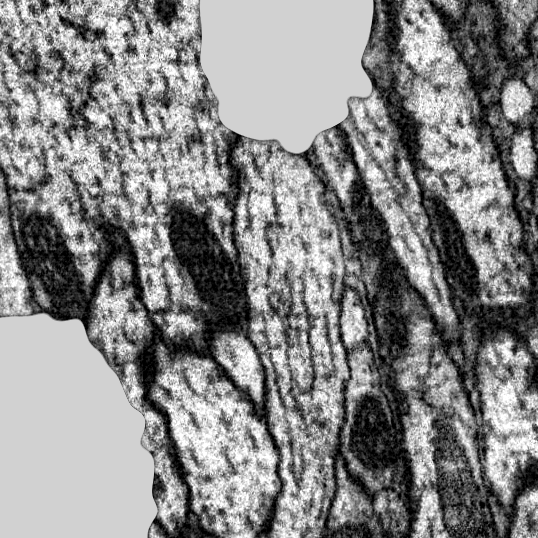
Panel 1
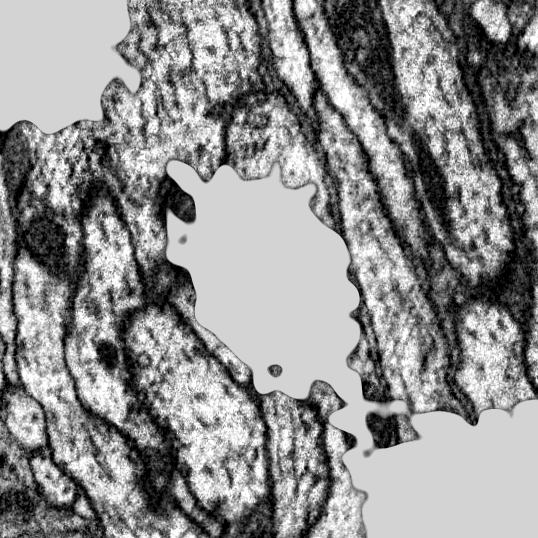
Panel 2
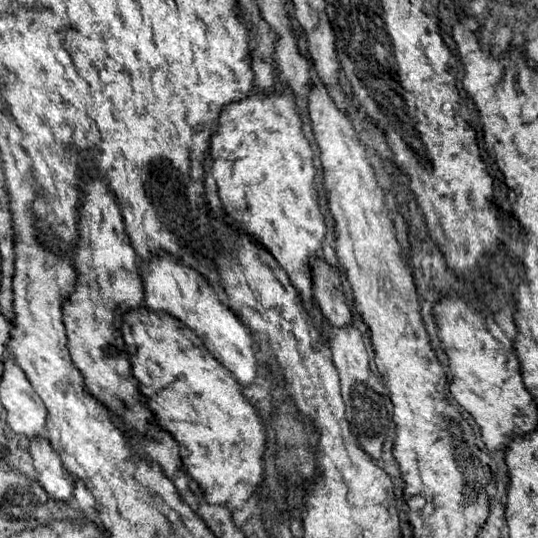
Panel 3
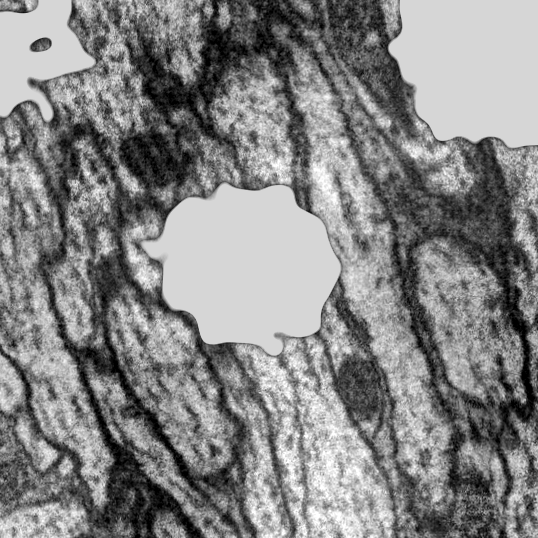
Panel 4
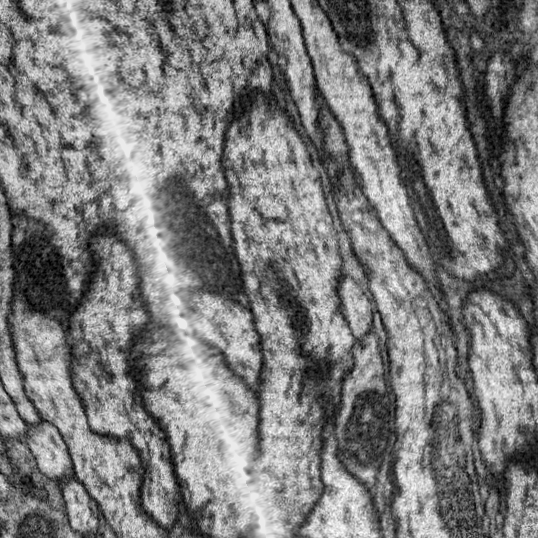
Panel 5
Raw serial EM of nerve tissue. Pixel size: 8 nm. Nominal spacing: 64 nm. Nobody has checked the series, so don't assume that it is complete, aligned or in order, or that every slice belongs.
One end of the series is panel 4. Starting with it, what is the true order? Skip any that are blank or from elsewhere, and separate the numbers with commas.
4, 3, 2, 5, 1

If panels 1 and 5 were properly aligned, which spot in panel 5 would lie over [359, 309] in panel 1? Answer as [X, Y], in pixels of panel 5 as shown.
[366, 305]

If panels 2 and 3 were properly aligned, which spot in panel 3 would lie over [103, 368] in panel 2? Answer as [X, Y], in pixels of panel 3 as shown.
[109, 367]

